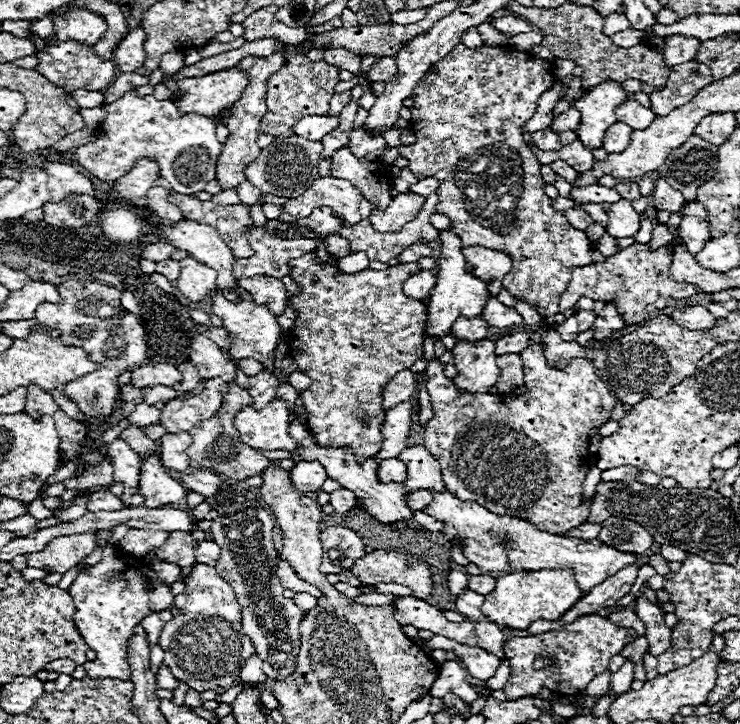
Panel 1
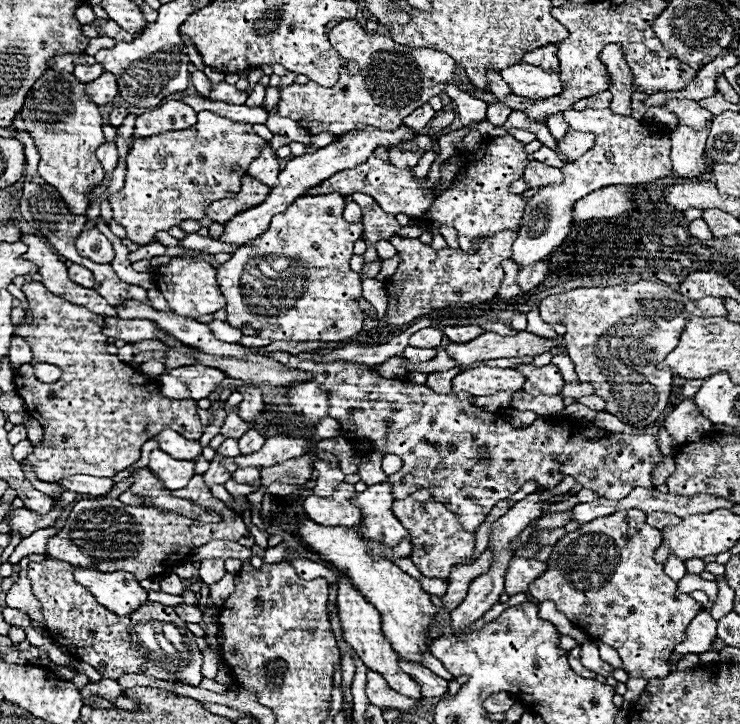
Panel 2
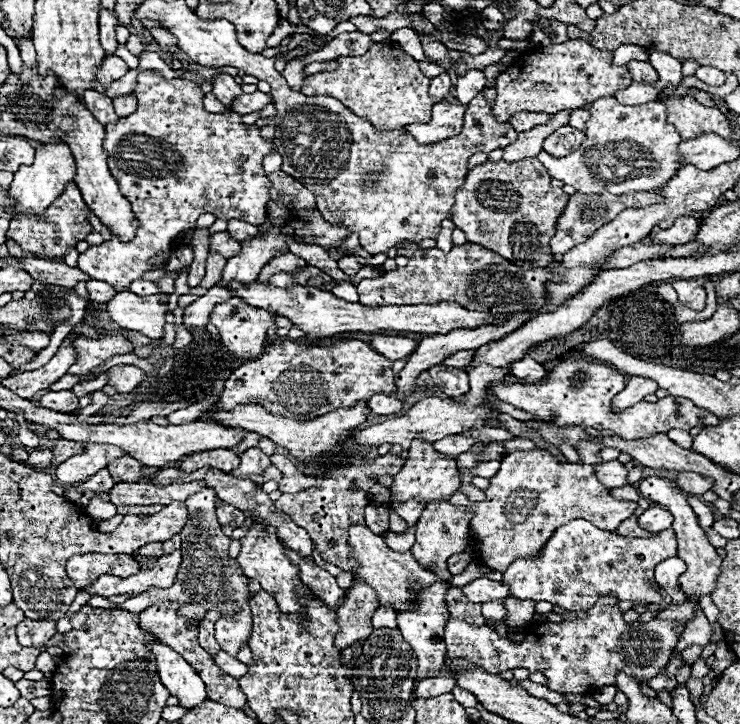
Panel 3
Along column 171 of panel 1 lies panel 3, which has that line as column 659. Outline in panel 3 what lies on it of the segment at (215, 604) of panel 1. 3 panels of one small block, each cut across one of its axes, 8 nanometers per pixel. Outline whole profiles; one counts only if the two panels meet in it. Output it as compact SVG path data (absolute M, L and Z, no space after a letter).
M606 596L588 610L586 618L526 626L526 640L518 643L513 643L508 637L498 636L496 630L486 624L472 626L458 618L448 620L444 636L448 650L446 658L468 658L474 664L484 666L488 672L504 672L514 668L536 670L548 678L550 690L560 694L582 694L616 684L618 672L634 676L636 680L654 678L668 664L682 630L684 626L656 618L646 624L626 624L622 620L622 612L618 610L618 600Z

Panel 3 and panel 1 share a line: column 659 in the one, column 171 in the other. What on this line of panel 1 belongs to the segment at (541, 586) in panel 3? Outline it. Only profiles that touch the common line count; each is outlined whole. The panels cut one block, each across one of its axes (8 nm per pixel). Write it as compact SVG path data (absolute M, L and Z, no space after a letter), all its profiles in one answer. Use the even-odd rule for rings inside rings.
M112 528L96 532L94 542L102 548L102 562L79 574L68 592L76 606L72 620L84 642L96 652L96 658L82 666L86 674L90 678L130 680L132 670L128 664L128 640L134 636L136 624L150 612L166 610L174 602L174 594L168 584L158 580L146 560L126 556L118 544L108 544L110 536ZM172 532L168 540L154 550L160 562L172 562L176 566L192 566L196 562L198 540L190 532Z

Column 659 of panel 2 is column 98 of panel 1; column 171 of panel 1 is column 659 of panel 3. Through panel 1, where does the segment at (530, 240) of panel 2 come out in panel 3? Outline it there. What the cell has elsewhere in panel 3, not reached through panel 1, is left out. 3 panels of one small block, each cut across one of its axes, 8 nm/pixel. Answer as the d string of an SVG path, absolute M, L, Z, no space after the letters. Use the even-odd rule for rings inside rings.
M614 96L598 98L590 106L586 138L580 144L580 150L564 158L554 158L542 150L538 154L538 160L546 166L552 178L562 180L568 186L574 186L580 194L592 194L596 190L608 190L612 194L640 190L658 192L662 184L666 184L680 168L680 134L676 132L676 126L666 122L666 118L666 106L660 100L646 102L640 106L624 106ZM600 146L614 146L626 150L596 150Z

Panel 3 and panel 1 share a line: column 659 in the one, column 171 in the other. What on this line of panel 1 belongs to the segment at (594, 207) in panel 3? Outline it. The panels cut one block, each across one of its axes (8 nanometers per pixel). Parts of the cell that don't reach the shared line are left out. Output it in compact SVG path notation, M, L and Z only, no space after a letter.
M170 194L168 200L180 208L182 218L214 226L236 258L254 256L254 250L246 238L246 228L252 226L250 208L246 204L220 206L216 202L202 202L188 194Z

